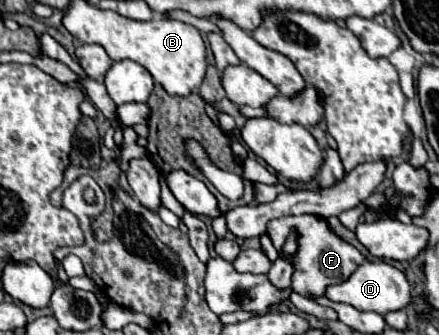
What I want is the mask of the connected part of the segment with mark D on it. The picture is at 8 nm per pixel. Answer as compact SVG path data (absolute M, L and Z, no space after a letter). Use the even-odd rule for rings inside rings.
M364 262L356 268L356 272L348 280L330 286L326 290L326 298L330 298L332 302L350 304L358 310L372 310L378 314L386 314L386 312L400 310L406 304L410 304L412 296L410 296L410 284L398 268L394 268L386 262Z

